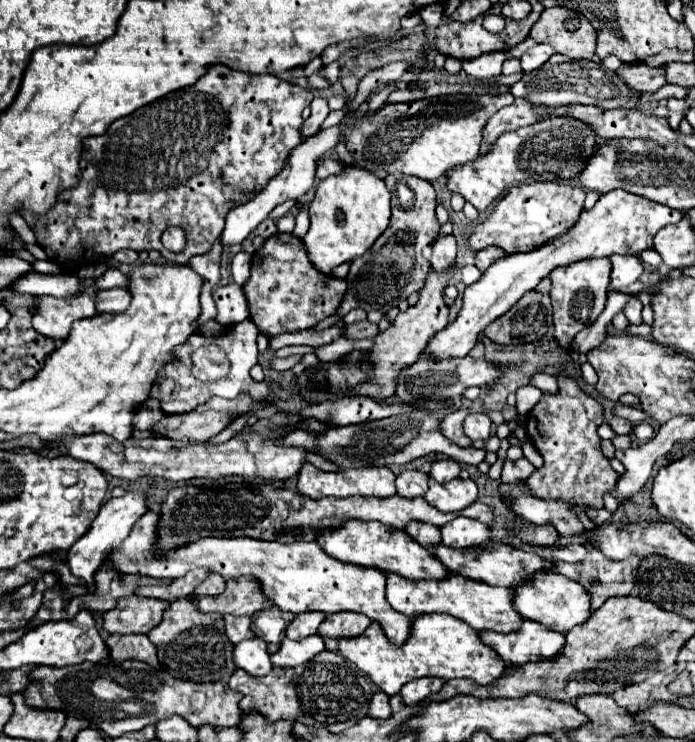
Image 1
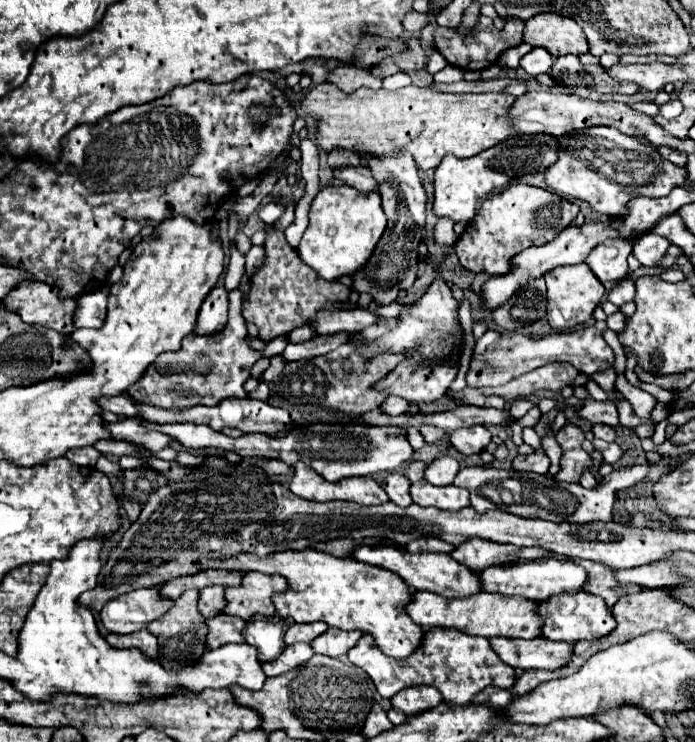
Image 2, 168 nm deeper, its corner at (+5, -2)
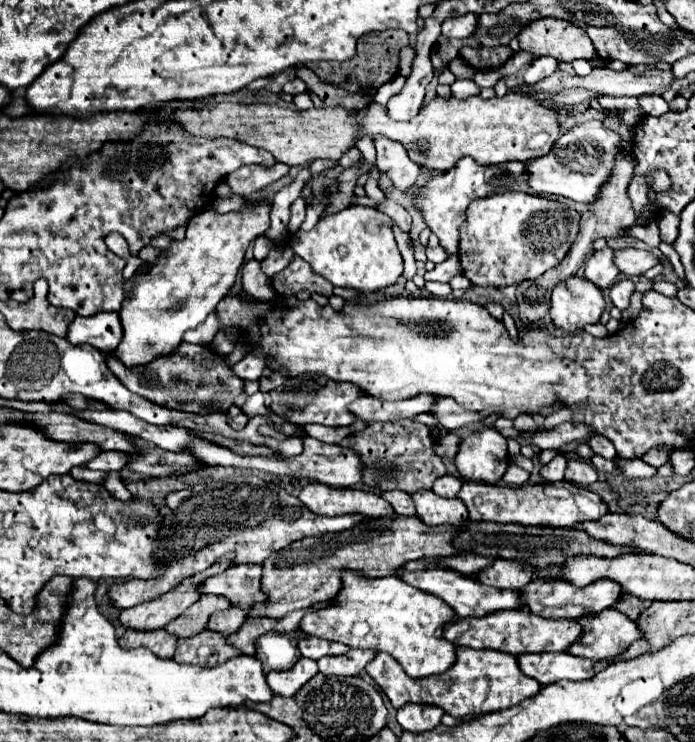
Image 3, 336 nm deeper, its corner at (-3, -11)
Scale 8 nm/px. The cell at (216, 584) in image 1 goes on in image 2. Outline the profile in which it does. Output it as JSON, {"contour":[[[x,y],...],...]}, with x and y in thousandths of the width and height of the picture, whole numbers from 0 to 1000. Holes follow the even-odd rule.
{"contour":[[[298,790],[286,795],[286,825],[298,833],[312,830],[321,822],[321,790]]]}

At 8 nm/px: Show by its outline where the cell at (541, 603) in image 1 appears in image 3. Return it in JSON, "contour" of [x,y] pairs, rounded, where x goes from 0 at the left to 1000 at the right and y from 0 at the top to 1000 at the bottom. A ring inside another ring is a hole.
{"contour":[[[888,821],[865,823],[862,829],[847,829],[845,834],[830,834],[845,845],[839,861],[822,872],[822,883],[850,888],[856,894],[882,894],[911,864],[925,861],[917,840],[911,840],[899,826]]]}

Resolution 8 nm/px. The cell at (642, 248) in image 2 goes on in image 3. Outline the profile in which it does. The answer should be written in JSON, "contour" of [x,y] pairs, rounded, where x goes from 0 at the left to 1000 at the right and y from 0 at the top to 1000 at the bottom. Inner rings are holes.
{"contour":[[[911,333],[885,338],[885,357],[899,373],[925,371],[931,363],[937,363],[945,354],[948,354],[948,349],[934,338],[922,338],[922,336],[911,336]]]}

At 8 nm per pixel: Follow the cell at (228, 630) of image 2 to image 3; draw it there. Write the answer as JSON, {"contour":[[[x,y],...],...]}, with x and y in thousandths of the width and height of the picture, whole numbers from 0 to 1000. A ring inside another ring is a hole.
{"contour":[[[289,850],[283,856],[255,864],[249,888],[255,894],[281,894],[289,899],[309,899],[344,883],[344,875],[332,872],[321,856]]]}

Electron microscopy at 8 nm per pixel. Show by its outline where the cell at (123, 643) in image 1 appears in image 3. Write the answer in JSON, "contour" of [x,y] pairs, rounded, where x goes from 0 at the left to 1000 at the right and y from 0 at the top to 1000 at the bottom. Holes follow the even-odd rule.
{"contour":[[[183,848],[177,853],[177,858],[171,861],[171,869],[177,875],[212,872],[226,885],[246,888],[249,880],[252,880],[252,872],[255,872],[255,858],[240,853],[237,848],[223,848],[223,850],[191,850],[191,848]]]}

